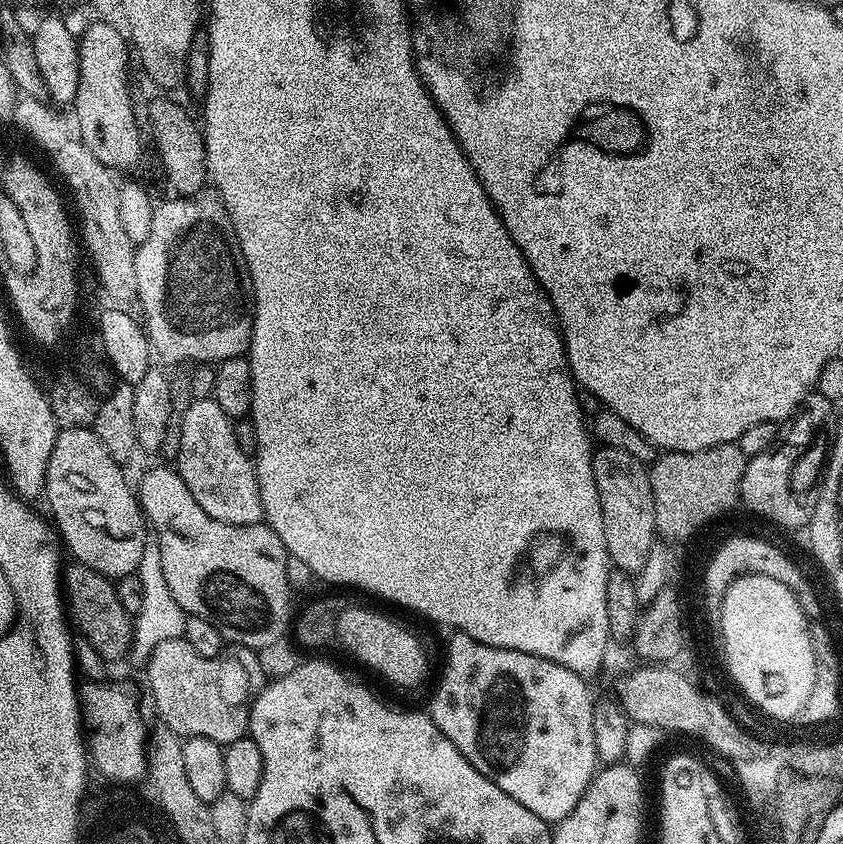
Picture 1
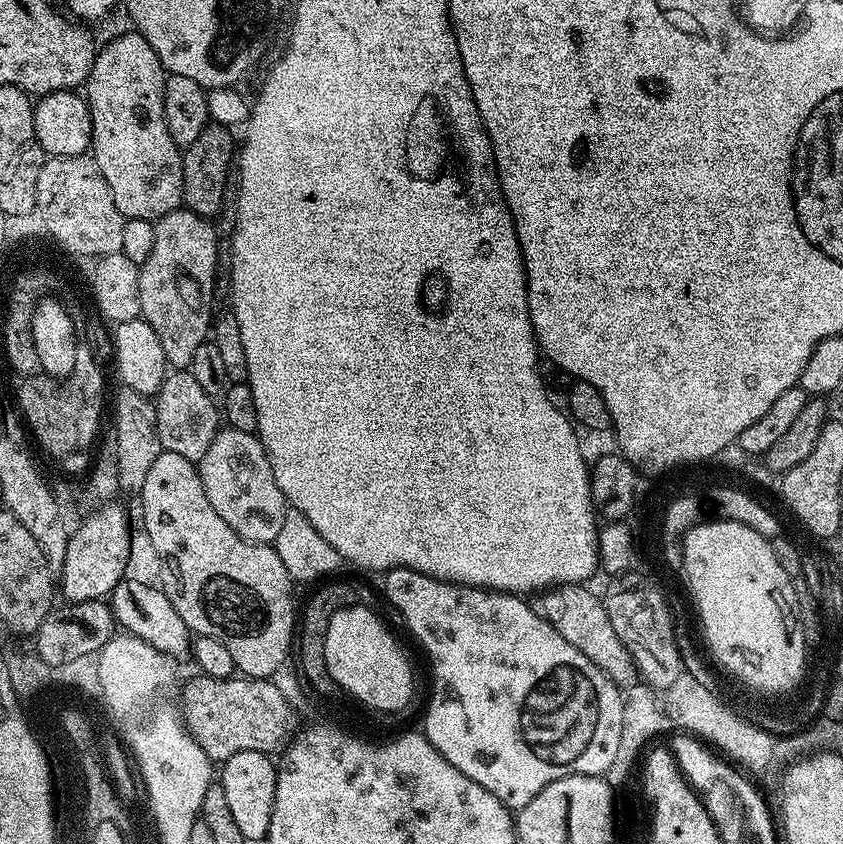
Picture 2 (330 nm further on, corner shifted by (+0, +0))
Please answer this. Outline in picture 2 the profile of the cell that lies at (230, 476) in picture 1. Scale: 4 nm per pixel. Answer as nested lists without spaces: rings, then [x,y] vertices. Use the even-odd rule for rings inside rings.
[[[225,427],[199,460],[198,467],[210,502],[214,510],[218,510],[218,518],[222,518],[230,530],[251,544],[276,541],[290,505],[278,482],[274,482],[274,470],[270,470],[270,458],[259,435]]]

